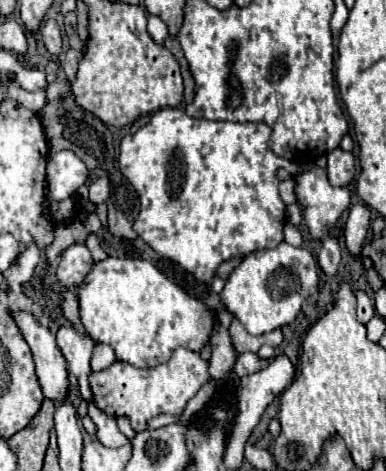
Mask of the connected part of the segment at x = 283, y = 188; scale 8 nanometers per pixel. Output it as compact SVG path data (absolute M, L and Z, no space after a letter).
M292 174L290 180L280 182L280 198L282 198L286 204L294 204L294 202L296 202L296 194L294 194L294 178L296 178L296 174Z

